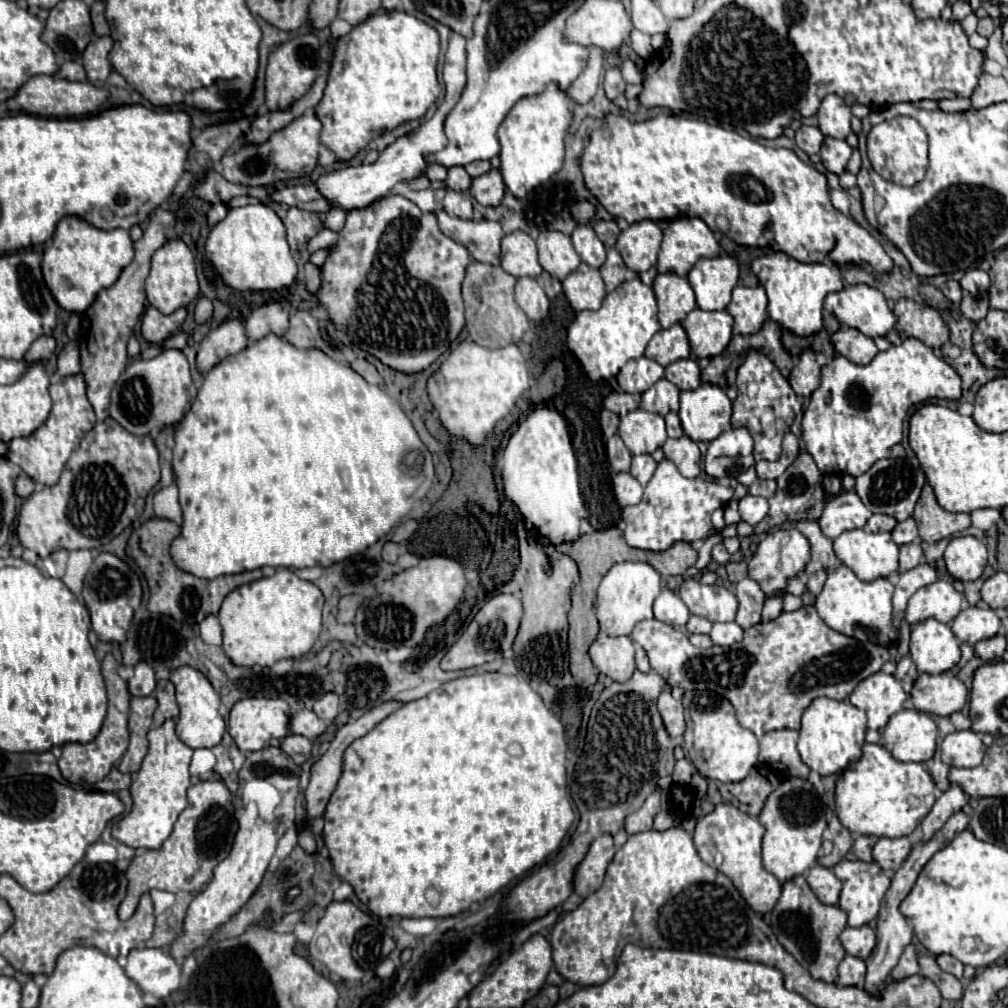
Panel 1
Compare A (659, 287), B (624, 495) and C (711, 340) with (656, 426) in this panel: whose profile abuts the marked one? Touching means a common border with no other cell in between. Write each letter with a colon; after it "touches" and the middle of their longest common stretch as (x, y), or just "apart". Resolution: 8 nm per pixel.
A: apart
B: apart
C: apart

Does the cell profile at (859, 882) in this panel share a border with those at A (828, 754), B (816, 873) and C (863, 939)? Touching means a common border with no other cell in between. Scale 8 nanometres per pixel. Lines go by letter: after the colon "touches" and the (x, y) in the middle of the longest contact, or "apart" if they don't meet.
A: apart
B: touches (841, 884)
C: touches (858, 926)

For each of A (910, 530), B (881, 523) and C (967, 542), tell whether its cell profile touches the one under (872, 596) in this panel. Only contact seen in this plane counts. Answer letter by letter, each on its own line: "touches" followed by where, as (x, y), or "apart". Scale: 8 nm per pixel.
A: apart
B: apart
C: apart

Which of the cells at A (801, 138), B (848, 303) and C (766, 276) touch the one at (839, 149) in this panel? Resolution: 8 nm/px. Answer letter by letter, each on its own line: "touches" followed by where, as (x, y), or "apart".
A: touches (821, 144)
B: apart
C: apart

